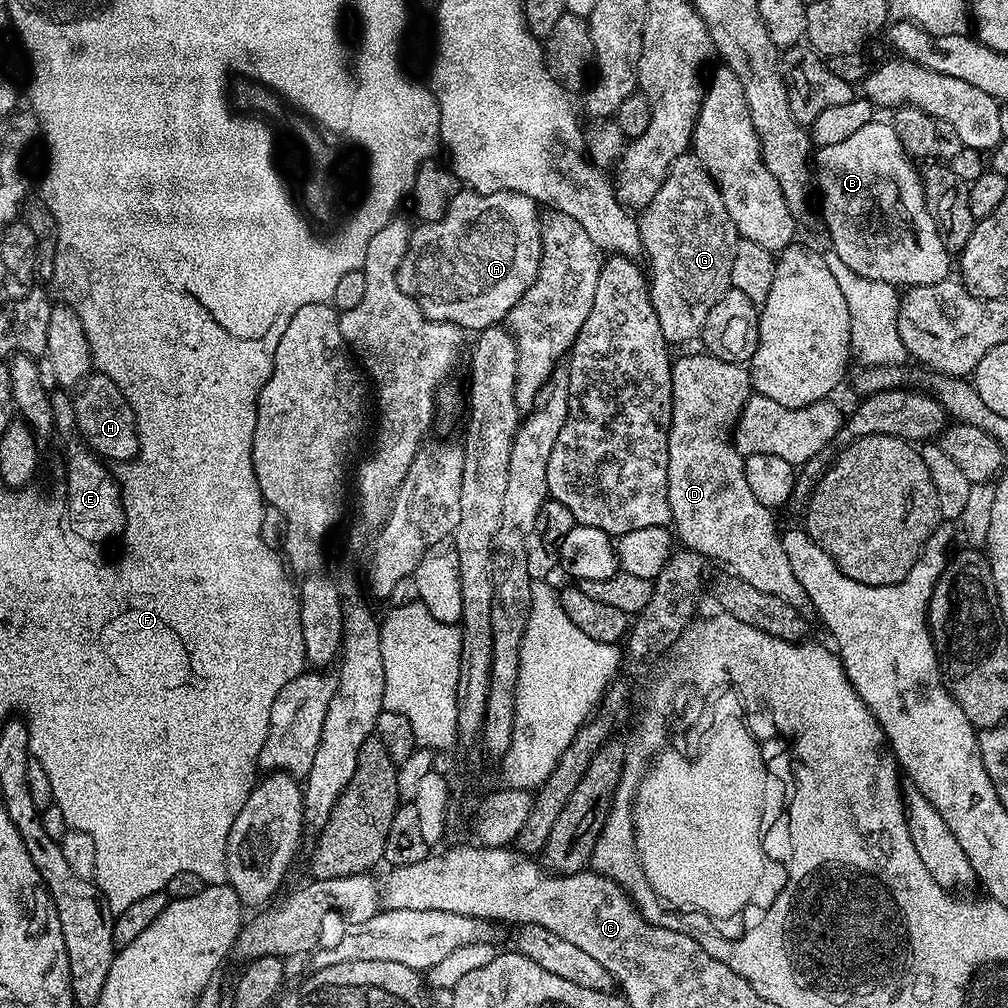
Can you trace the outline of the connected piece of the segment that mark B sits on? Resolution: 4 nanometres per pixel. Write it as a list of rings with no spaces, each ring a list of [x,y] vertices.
[[[891,123],[867,124],[852,137],[815,153],[814,184],[824,203],[824,218],[832,239],[831,251],[836,252],[854,274],[862,274],[862,278],[908,288],[949,279],[950,253],[938,234],[938,226],[934,226],[934,218],[926,210],[922,176],[917,169],[916,172],[912,169],[912,164]]]

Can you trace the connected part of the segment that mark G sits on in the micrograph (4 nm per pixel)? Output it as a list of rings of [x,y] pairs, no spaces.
[[[685,154],[680,156],[668,168],[668,176],[662,182],[662,186],[658,190],[658,194],[654,196],[652,201],[648,203],[647,208],[643,209],[638,216],[640,222],[640,246],[642,249],[643,259],[648,259],[648,268],[646,264],[646,272],[650,277],[648,280],[648,296],[652,299],[652,306],[656,311],[658,318],[658,326],[662,330],[664,339],[668,341],[669,345],[676,346],[676,344],[684,344],[687,340],[692,340],[701,335],[704,330],[704,323],[706,322],[706,314],[710,314],[710,310],[714,306],[714,302],[718,302],[718,298],[722,298],[722,294],[726,294],[732,283],[732,259],[734,258],[734,250],[736,249],[736,241],[738,239],[736,234],[736,227],[730,218],[730,214],[726,210],[726,202],[722,202],[722,194],[720,187],[717,186],[712,176],[700,164],[695,155]]]

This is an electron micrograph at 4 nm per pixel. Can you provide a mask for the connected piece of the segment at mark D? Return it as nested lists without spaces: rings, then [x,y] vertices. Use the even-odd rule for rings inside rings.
[[[701,354],[701,356],[684,356],[681,360],[677,359],[672,366],[672,425],[668,427],[668,501],[670,502],[670,514],[672,515],[670,524],[674,529],[675,535],[678,537],[685,549],[699,553],[700,556],[711,560],[721,560],[724,564],[729,564],[733,568],[735,579],[745,580],[750,586],[754,586],[754,590],[762,590],[762,594],[774,594],[778,598],[782,598],[782,602],[790,602],[790,606],[794,606],[794,610],[798,610],[801,614],[812,612],[812,603],[806,594],[806,590],[802,590],[802,582],[798,582],[798,578],[794,578],[794,570],[790,567],[790,558],[786,558],[786,550],[782,546],[781,531],[776,530],[776,520],[773,509],[762,506],[762,502],[758,502],[758,498],[754,498],[754,493],[750,491],[750,486],[746,483],[746,470],[744,469],[744,457],[736,451],[736,445],[730,439],[729,430],[735,429],[736,419],[740,417],[741,410],[746,406],[748,399],[754,394],[752,386],[752,378],[749,369],[742,364],[734,362],[726,362],[717,356]]]

